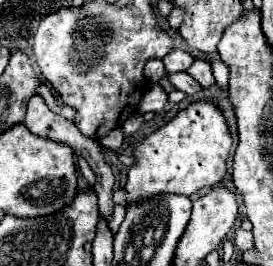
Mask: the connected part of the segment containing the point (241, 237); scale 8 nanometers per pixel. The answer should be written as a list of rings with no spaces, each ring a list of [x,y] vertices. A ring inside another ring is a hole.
[[[242,228],[236,230],[234,234],[234,248],[236,250],[254,250],[254,240],[252,240],[252,232],[246,232]]]

